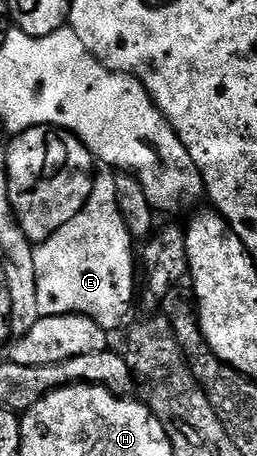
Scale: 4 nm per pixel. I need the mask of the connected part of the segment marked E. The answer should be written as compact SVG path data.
M106 165L100 166L95 172L95 184L91 190L89 201L85 201L85 205L81 209L81 213L77 213L77 217L73 217L73 221L65 221L65 225L61 225L61 229L57 229L57 233L53 233L43 243L35 247L35 264L37 265L37 309L40 316L45 315L88 315L93 321L97 321L97 325L108 329L114 329L119 322L127 315L127 310L131 307L131 302L135 303L137 299L137 251L134 251L131 231L125 225L125 221L121 217L121 209L117 209L117 181L115 176L116 168Z

